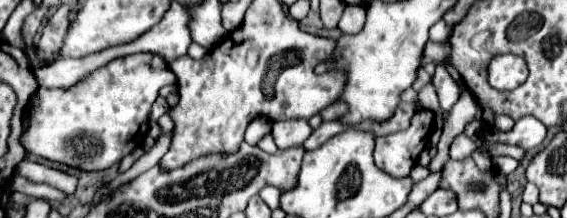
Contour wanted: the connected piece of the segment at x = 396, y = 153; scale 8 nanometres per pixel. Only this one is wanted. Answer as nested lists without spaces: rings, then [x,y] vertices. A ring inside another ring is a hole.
[[[423,107],[417,109],[407,129],[375,139],[375,165],[391,177],[407,177],[415,167],[419,153],[425,149],[431,129],[433,111]],[[417,119],[425,119],[425,123]]]

